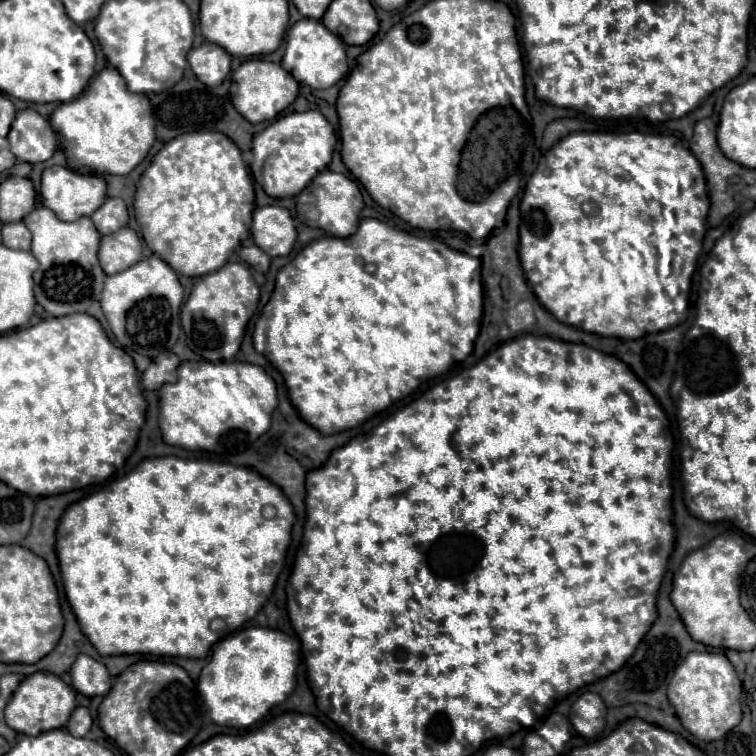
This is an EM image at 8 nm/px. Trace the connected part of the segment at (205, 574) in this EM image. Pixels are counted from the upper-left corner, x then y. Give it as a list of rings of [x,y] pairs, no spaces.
[[[179,457],[145,459],[127,477],[111,479],[105,485],[105,491],[99,489],[97,493],[73,503],[61,517],[61,523],[57,527],[55,547],[57,547],[61,579],[65,585],[67,601],[79,621],[81,631],[85,633],[87,639],[91,637],[93,647],[101,655],[153,655],[155,657],[169,655],[169,657],[193,657],[193,659],[207,657],[211,645],[219,639],[219,635],[209,629],[209,623],[215,617],[225,619],[228,631],[234,633],[234,629],[240,629],[245,621],[253,619],[269,599],[279,573],[283,569],[283,557],[291,541],[293,521],[295,521],[295,513],[291,503],[283,495],[283,491],[253,469],[235,467],[229,463],[215,463],[215,461],[199,461],[199,459],[189,461]]]

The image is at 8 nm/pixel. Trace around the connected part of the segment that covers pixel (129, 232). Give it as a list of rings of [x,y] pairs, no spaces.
[[[131,227],[101,237],[99,263],[107,275],[125,271],[125,267],[131,267],[137,261],[141,261],[141,241]]]

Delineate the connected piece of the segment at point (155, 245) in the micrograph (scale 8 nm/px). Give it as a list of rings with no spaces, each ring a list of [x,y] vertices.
[[[200,129],[171,139],[137,183],[133,209],[147,247],[177,273],[201,277],[223,267],[247,237],[255,193],[239,147],[223,133]]]

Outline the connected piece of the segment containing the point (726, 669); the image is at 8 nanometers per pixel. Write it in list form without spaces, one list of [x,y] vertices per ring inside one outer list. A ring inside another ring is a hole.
[[[689,653],[677,667],[667,687],[667,697],[683,727],[703,741],[721,739],[741,721],[741,681],[723,653]]]

